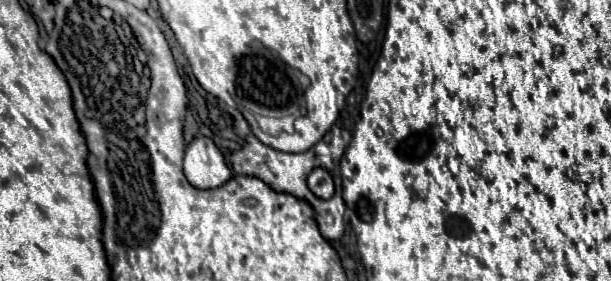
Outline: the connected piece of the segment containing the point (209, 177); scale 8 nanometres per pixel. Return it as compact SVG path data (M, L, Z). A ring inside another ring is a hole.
M198 136L188 142L184 154L184 174L196 188L218 188L232 178L222 152L208 136Z

